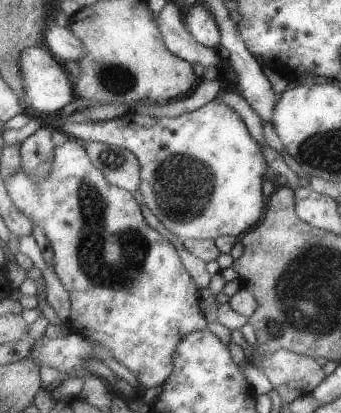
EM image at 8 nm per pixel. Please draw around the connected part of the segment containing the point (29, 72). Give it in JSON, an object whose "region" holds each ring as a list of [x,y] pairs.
{"region":[[[44,44],[26,47],[19,54],[20,72],[25,94],[24,105],[46,114],[55,114],[76,97],[72,77]]]}

